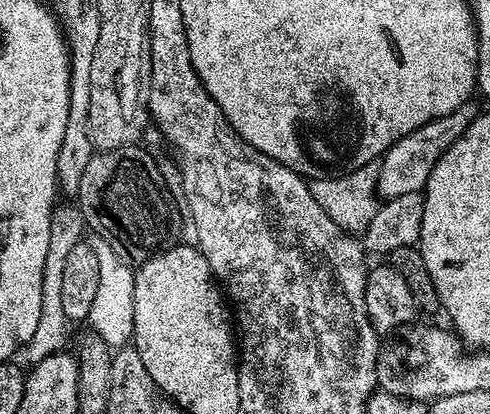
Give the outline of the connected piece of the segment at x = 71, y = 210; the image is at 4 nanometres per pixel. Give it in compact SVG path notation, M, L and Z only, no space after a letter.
M60 203L51 212L49 222L49 248L45 250L43 277L41 278L41 312L37 318L37 330L33 330L33 338L24 344L21 356L28 360L28 365L34 366L55 352L64 351L67 340L69 321L61 306L61 273L65 270L65 258L69 258L73 246L77 246L84 239L85 225L83 216L74 203Z

